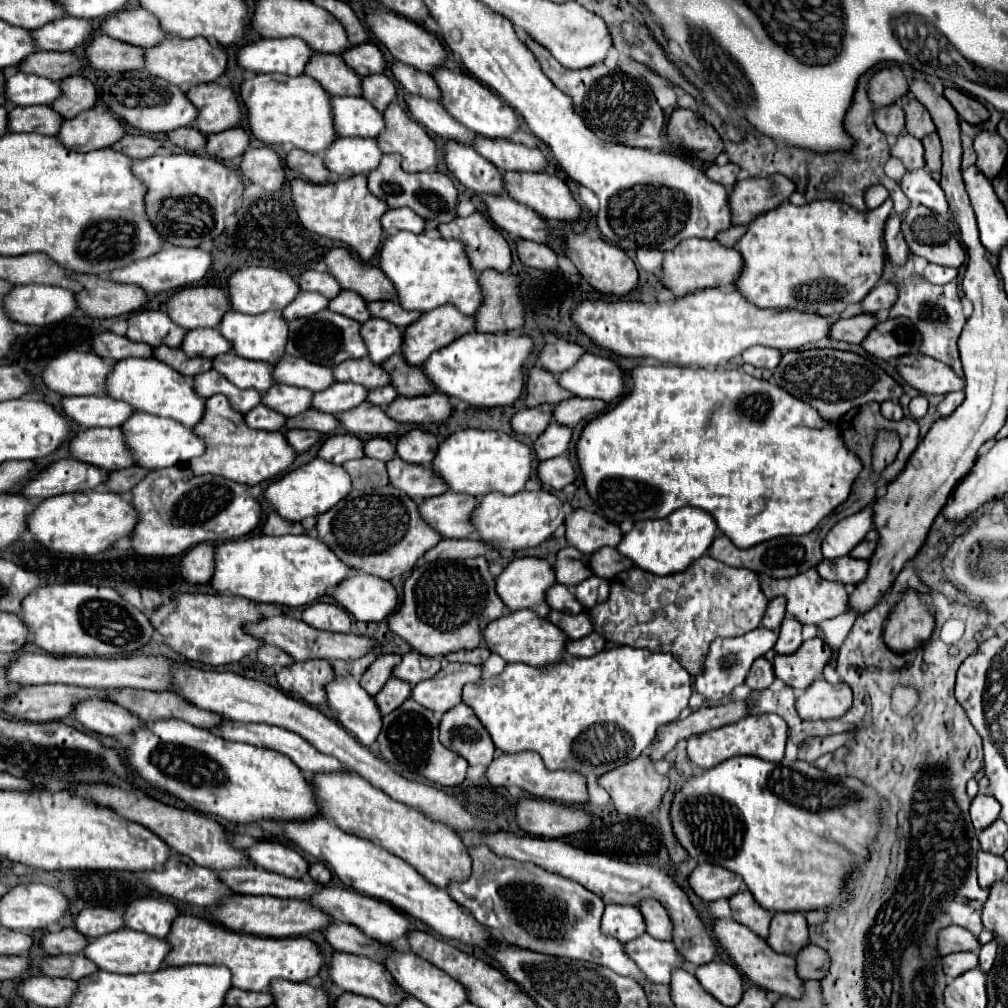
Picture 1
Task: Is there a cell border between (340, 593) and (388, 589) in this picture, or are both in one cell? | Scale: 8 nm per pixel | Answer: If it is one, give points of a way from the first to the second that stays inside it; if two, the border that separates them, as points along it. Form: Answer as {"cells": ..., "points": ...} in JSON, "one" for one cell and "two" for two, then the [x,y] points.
{"cells":"one","points":[[352,590],[365,595],[389,592]]}

